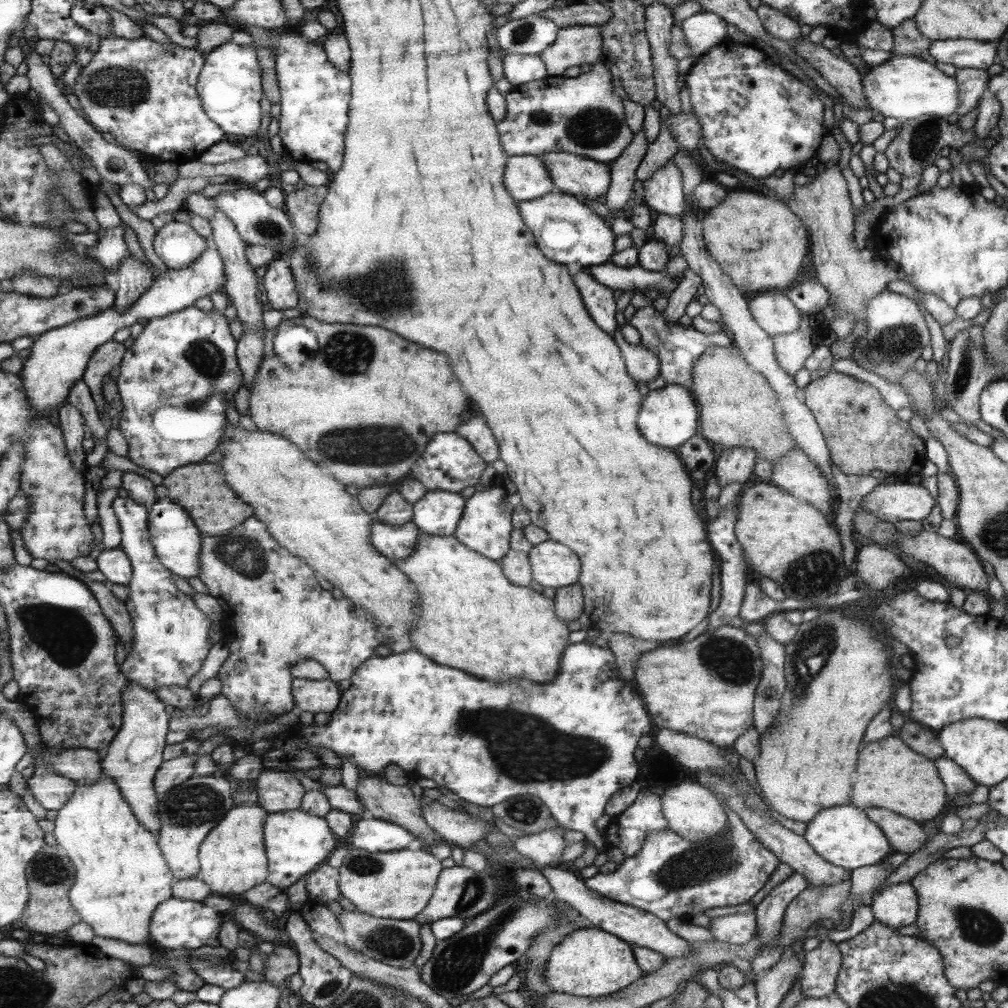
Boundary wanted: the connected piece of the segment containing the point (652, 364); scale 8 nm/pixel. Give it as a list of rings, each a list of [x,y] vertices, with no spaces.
[[[620,328],[613,336],[618,342],[618,345],[623,349],[623,356],[626,358],[627,371],[641,384],[646,384],[646,381],[652,380],[659,376],[658,357],[644,348],[641,344],[630,344],[626,342]]]

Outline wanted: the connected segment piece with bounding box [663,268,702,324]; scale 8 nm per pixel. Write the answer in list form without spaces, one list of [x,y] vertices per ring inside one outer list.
[[[687,268],[676,288],[668,296],[668,306],[663,311],[667,323],[678,323],[684,316],[685,308],[698,296],[696,291],[702,284],[701,278],[693,270]]]

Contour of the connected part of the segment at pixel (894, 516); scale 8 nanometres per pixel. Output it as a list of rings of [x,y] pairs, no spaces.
[[[890,478],[878,485],[861,501],[877,517],[891,523],[903,520],[923,521],[934,508],[936,500],[918,479],[903,483]]]

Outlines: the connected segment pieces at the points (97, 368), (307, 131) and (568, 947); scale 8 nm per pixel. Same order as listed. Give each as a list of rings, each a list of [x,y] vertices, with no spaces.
[[[115,340],[104,343],[94,355],[91,356],[90,363],[86,368],[86,374],[83,376],[83,381],[89,387],[89,390],[96,405],[98,418],[104,425],[110,428],[110,418],[105,411],[105,398],[103,396],[103,382],[107,374],[118,366],[123,359],[123,356],[128,351],[128,348]]]
[[[246,23],[246,31],[253,38],[256,46],[269,46],[274,57],[274,68],[280,91],[280,130],[278,137],[282,139],[285,152],[296,161],[324,162],[328,173],[340,171],[344,160],[344,138],[348,126],[349,102],[351,99],[351,78],[348,72],[340,70],[327,56],[323,45],[308,40],[300,32],[290,32],[285,29],[269,29]]]
[[[584,926],[567,934],[551,950],[545,968],[545,981],[554,991],[572,996],[610,996],[642,976],[642,970],[638,968],[639,964],[636,964],[634,955],[631,945],[615,933]]]

